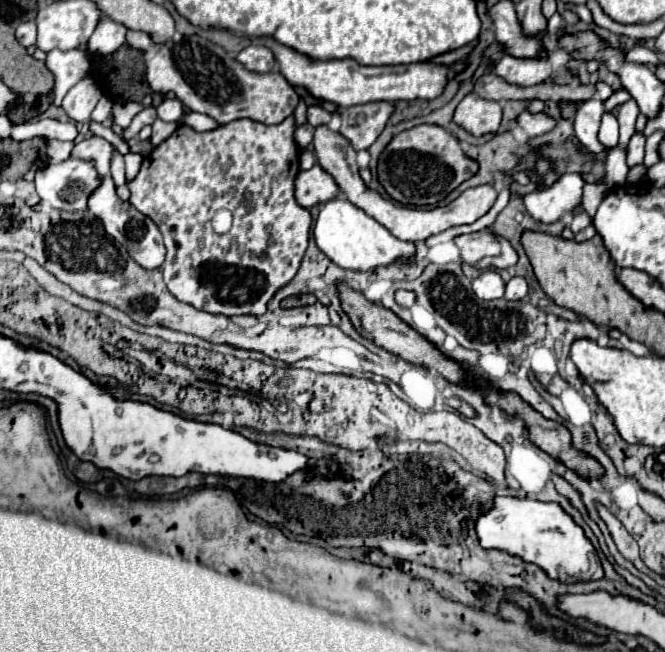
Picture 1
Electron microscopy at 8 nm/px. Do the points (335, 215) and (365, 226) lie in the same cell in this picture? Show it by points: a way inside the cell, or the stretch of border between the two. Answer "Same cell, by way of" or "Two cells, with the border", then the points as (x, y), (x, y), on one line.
Same cell, by way of (346, 229)

